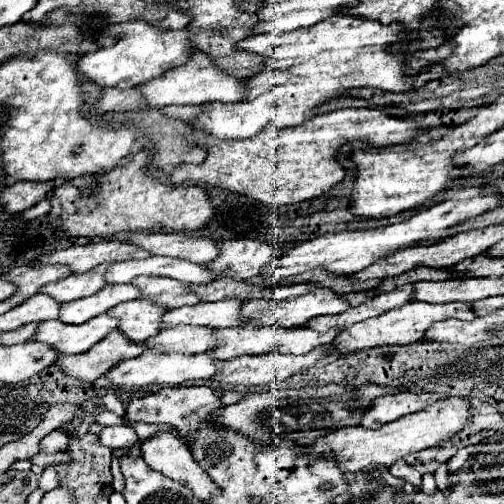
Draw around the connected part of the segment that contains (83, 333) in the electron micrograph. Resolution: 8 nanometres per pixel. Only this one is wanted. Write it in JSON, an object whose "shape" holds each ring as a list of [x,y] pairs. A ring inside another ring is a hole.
{"shape":[[[110,315],[94,317],[82,325],[66,325],[58,321],[38,323],[34,341],[48,343],[58,353],[84,353],[100,339],[104,339],[110,331],[116,329],[116,319]]]}

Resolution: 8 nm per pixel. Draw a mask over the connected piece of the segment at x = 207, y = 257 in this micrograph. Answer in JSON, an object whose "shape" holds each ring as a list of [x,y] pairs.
{"shape":[[[132,233],[126,243],[144,247],[146,251],[152,251],[152,255],[188,259],[192,263],[208,263],[218,255],[218,247],[212,239],[180,233]]]}

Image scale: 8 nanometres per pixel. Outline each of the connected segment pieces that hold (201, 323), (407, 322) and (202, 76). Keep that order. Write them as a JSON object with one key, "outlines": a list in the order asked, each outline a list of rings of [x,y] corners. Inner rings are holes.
{"outlines":[[[[224,299],[216,303],[196,303],[190,307],[170,309],[164,313],[164,323],[160,329],[176,327],[176,325],[192,325],[192,327],[236,327],[240,325],[240,301]]],[[[412,301],[412,303],[406,303],[404,307],[392,309],[384,315],[374,317],[374,319],[366,319],[366,321],[354,323],[352,327],[342,329],[340,335],[336,335],[334,353],[336,355],[352,355],[352,353],[372,349],[372,347],[408,345],[408,343],[418,341],[432,323],[436,323],[440,319],[452,319],[452,317],[470,321],[470,319],[476,319],[476,313],[470,309],[468,303],[458,303],[458,301],[456,303],[418,303],[418,301]]],[[[196,51],[196,55],[192,55],[192,59],[184,63],[184,67],[172,67],[172,71],[166,71],[160,79],[152,79],[152,83],[142,83],[138,89],[150,107],[164,107],[164,105],[202,105],[208,101],[220,103],[242,101],[246,85],[242,79],[226,75],[222,69],[218,69],[208,55]]]]}

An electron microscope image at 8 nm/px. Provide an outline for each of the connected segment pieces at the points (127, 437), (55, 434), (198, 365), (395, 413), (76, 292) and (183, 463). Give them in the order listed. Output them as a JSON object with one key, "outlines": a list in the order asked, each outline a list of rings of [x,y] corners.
{"outlines":[[[[118,425],[118,427],[104,427],[100,433],[100,443],[110,447],[110,449],[120,449],[120,447],[132,447],[138,441],[136,431],[130,425]]],[[[52,431],[52,433],[48,433],[44,439],[42,439],[42,443],[40,443],[40,449],[44,451],[44,453],[58,453],[58,451],[66,451],[66,447],[68,447],[68,435],[64,435],[64,433],[60,433],[60,431]]],[[[144,351],[140,357],[120,361],[116,367],[106,371],[104,377],[118,389],[140,389],[146,385],[176,387],[176,385],[182,385],[184,381],[192,381],[192,379],[210,379],[214,373],[216,373],[216,359],[208,353],[200,353],[200,355],[180,355],[180,353],[158,355],[152,351]]],[[[430,393],[384,395],[384,397],[372,401],[372,407],[370,407],[370,411],[364,413],[364,417],[360,419],[360,425],[376,429],[390,421],[396,421],[402,415],[422,411],[428,403],[430,403]]],[[[108,263],[94,267],[92,271],[86,271],[82,275],[68,275],[56,283],[48,283],[40,289],[40,293],[50,295],[52,299],[56,299],[56,303],[70,303],[88,295],[94,295],[96,291],[100,291],[106,281],[104,281],[104,273],[106,273]]],[[[158,433],[142,441],[140,451],[152,469],[190,487],[198,499],[208,501],[220,495],[220,487],[202,471],[202,467],[194,461],[190,449],[174,435]]]]}

